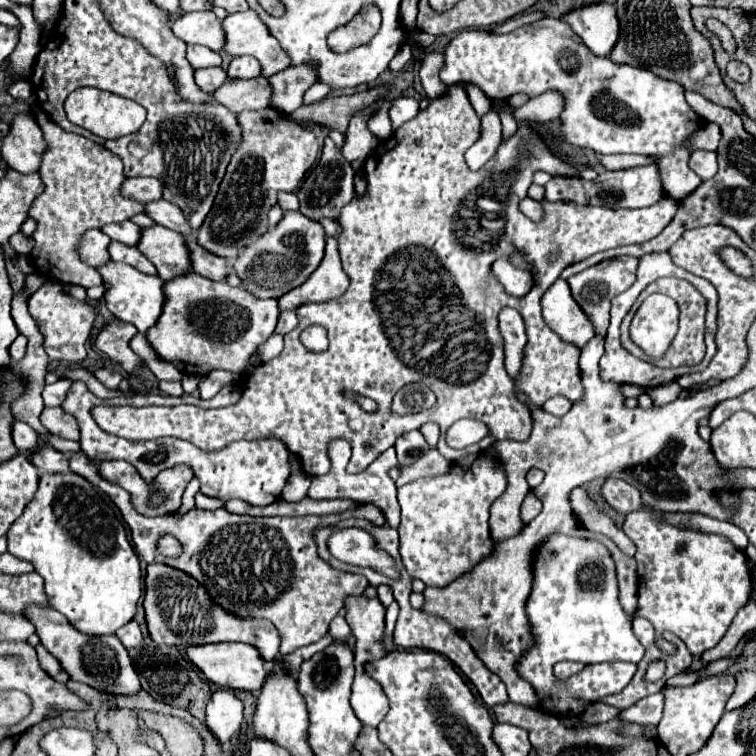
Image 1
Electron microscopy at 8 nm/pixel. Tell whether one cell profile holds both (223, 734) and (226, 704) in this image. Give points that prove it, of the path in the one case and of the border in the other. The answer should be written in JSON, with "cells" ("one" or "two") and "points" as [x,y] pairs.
{"cells":"one","points":[[225,719]]}

